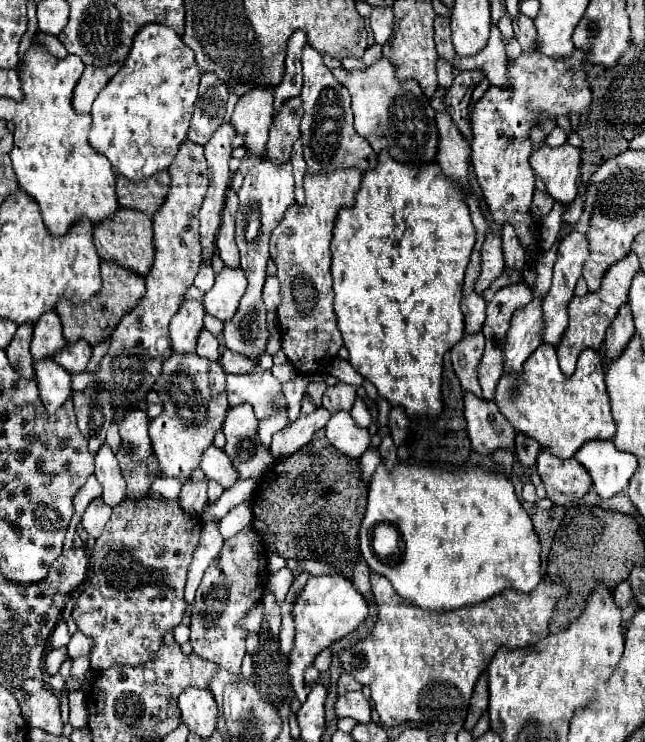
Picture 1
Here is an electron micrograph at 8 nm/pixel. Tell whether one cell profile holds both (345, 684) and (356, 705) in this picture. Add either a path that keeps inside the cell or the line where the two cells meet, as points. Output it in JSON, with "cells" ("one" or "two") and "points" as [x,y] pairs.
{"cells":"two","points":[[337,696],[342,696],[346,693],[362,690]]}

